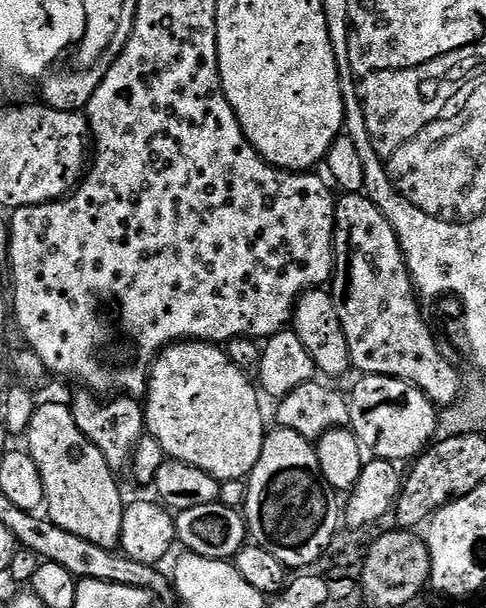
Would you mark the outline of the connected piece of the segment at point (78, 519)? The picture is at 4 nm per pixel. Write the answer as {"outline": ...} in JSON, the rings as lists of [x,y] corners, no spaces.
{"outline":[[[67,403],[64,404],[44,404],[35,409],[33,417],[26,433],[26,451],[41,475],[42,486],[45,488],[44,503],[46,505],[47,519],[52,520],[62,530],[70,530],[70,534],[78,534],[78,538],[86,538],[86,542],[94,542],[94,546],[115,549],[120,543],[122,534],[122,518],[126,507],[126,499],[120,493],[120,488],[116,485],[117,473],[102,458],[102,450],[90,442],[78,430],[78,422],[74,422],[74,414]]]}

